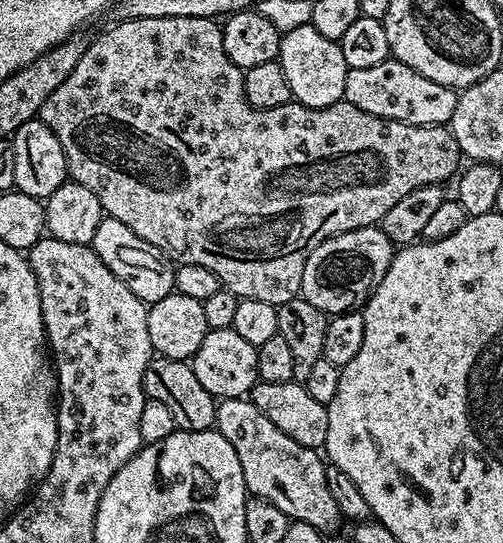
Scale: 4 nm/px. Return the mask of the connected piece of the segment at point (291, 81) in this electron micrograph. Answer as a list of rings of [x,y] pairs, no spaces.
[[[305,23],[300,25],[300,29],[292,29],[282,35],[276,62],[280,65],[280,69],[284,69],[284,77],[288,81],[288,89],[293,102],[303,103],[306,107],[327,107],[333,103],[343,102],[342,94],[344,93],[344,81],[348,68],[339,40],[324,37],[324,33],[316,33],[314,27]]]

